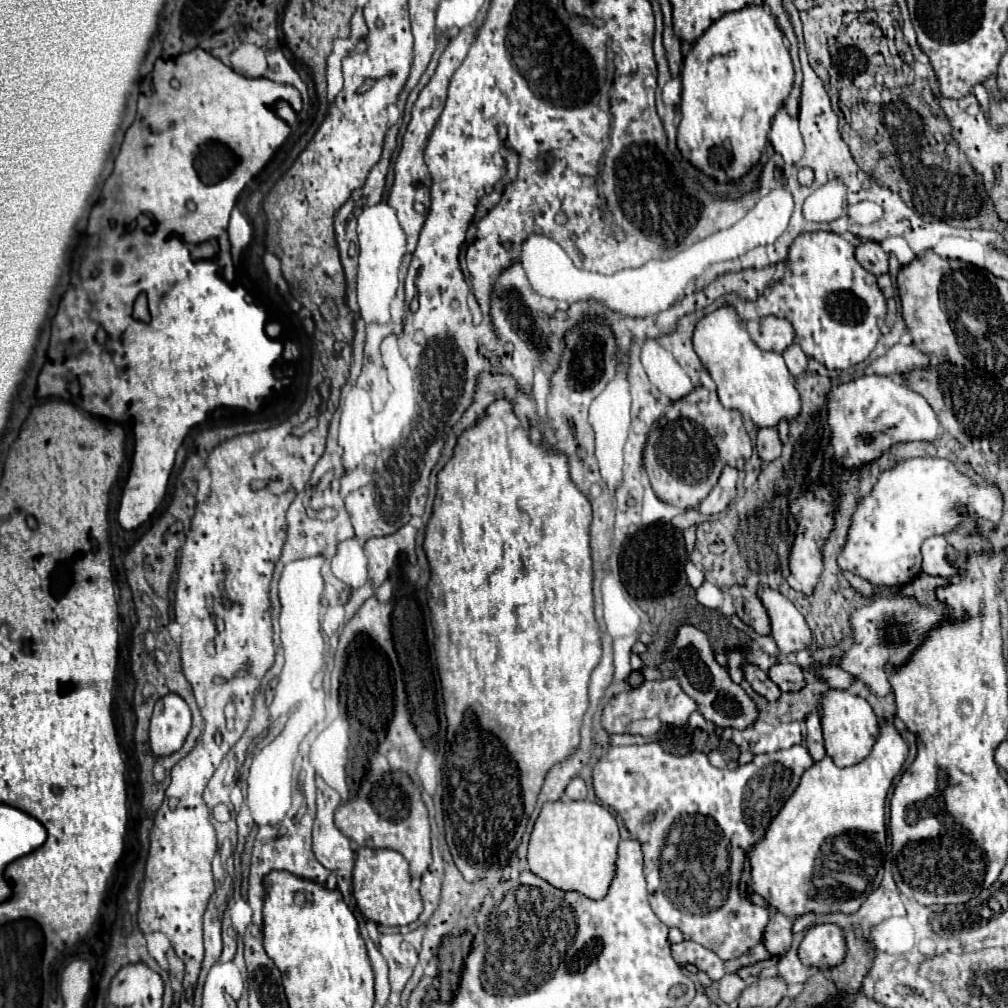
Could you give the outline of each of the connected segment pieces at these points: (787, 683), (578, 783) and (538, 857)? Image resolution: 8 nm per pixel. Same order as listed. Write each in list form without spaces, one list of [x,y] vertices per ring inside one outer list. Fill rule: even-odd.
[[[776,663],[770,667],[768,675],[782,691],[800,691],[806,687],[804,669],[796,663]]]
[[[574,777],[570,781],[570,785],[566,787],[566,795],[570,799],[586,799],[586,793],[588,793],[588,787],[586,787],[584,779],[580,779],[580,777]]]
[[[560,799],[544,803],[528,845],[528,865],[538,877],[564,891],[578,891],[602,899],[616,875],[620,829],[616,817],[596,801]]]

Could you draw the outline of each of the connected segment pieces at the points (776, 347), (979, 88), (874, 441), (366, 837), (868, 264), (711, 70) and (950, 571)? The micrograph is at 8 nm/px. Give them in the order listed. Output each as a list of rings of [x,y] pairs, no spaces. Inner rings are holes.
[[[772,315],[760,317],[756,321],[748,321],[746,329],[760,349],[772,349],[776,353],[782,353],[786,347],[794,343],[794,327],[788,319]]]
[[[983,84],[976,85],[976,87],[974,87],[973,94],[976,96],[978,102],[980,103],[980,106],[982,107],[982,110],[986,114],[987,119],[990,121],[989,95],[988,95],[984,85]]]
[[[864,375],[850,383],[836,385],[828,395],[828,423],[832,431],[832,445],[826,455],[830,465],[844,467],[860,467],[866,461],[874,461],[888,447],[906,441],[934,441],[940,435],[940,421],[928,401],[912,391],[902,377],[880,377],[880,375]]]
[[[394,771],[386,775],[368,773],[354,799],[340,805],[336,811],[336,827],[360,847],[394,849],[410,863],[410,875],[422,877],[432,863],[430,855],[430,823],[428,811],[420,797],[420,791],[408,775]]]
[[[864,241],[862,245],[858,245],[856,259],[866,271],[870,271],[876,277],[888,273],[888,255],[882,251],[880,243],[876,241]]]
[[[748,5],[740,11],[726,13],[716,21],[692,47],[682,67],[682,101],[678,125],[678,151],[682,157],[704,175],[718,183],[732,183],[750,173],[760,161],[768,143],[770,121],[784,105],[794,85],[794,67],[790,53],[784,45],[784,35],[770,15],[768,7]]]
[[[930,537],[922,545],[922,571],[926,575],[940,575],[940,577],[958,577],[958,569],[946,561],[948,549],[946,549],[944,537]]]

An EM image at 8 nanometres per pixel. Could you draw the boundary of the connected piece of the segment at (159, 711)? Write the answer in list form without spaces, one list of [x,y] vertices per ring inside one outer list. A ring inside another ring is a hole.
[[[178,693],[160,697],[150,721],[150,747],[158,757],[178,751],[192,727],[192,713]]]

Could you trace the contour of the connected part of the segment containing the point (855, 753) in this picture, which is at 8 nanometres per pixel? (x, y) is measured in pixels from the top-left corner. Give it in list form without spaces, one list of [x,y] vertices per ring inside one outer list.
[[[832,689],[822,699],[822,729],[826,753],[838,767],[850,767],[864,761],[872,751],[872,745],[880,735],[880,721],[866,699],[852,695],[844,689]]]

